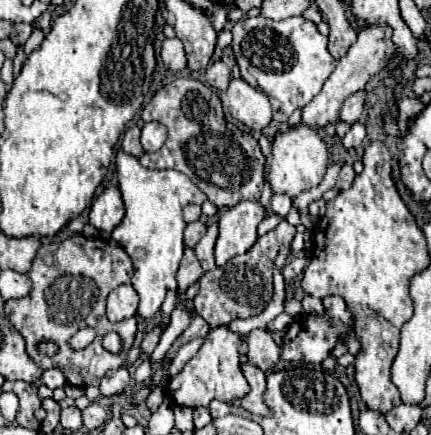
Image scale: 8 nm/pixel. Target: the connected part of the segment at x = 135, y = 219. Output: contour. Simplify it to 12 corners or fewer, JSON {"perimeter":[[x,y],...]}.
{"perimeter":[[119,150],[125,218],[113,230],[135,266],[137,314],[177,288],[183,206],[207,196],[177,170]]}

